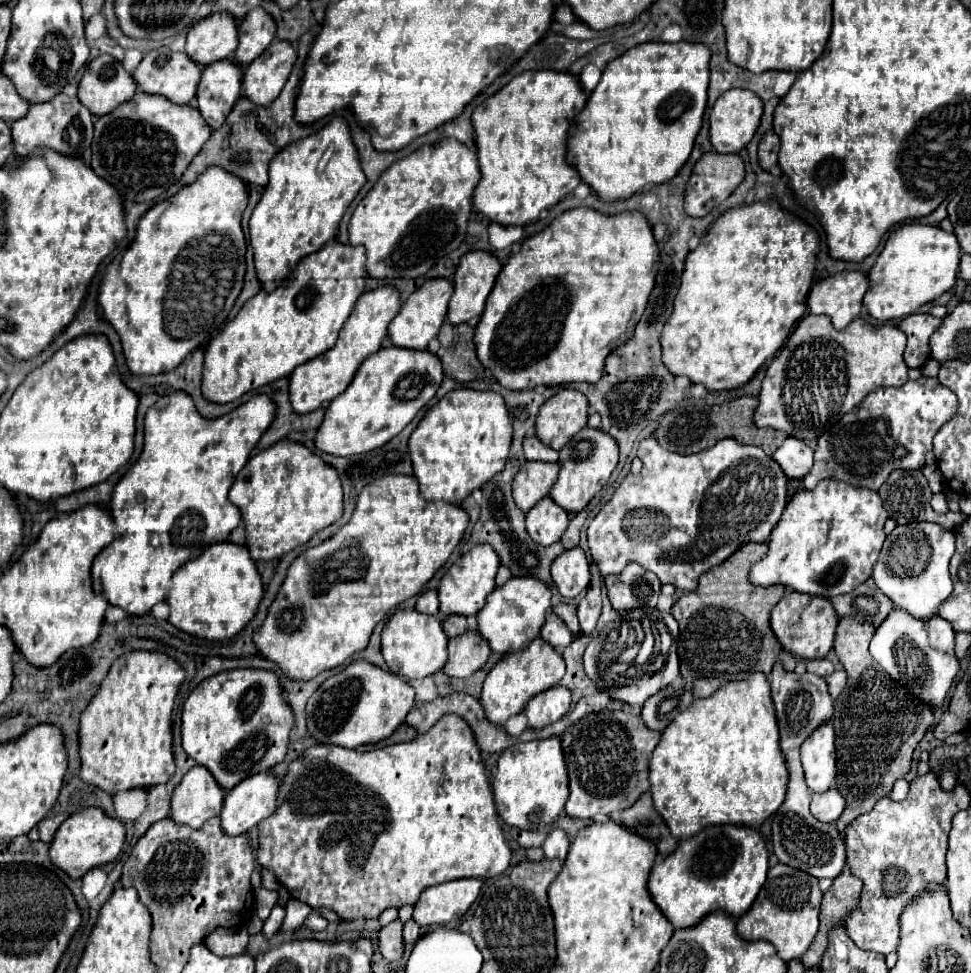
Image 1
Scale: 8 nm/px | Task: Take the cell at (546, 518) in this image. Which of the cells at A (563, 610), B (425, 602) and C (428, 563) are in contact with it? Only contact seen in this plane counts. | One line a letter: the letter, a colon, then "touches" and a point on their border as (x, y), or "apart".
A: apart
B: apart
C: apart

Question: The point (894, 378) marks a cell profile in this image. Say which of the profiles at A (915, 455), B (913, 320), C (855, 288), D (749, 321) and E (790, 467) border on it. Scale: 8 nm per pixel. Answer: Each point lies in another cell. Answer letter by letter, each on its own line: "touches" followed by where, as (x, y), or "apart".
A: touches (860, 403)
B: touches (905, 345)
C: touches (831, 320)
D: touches (789, 336)
E: touches (797, 438)

